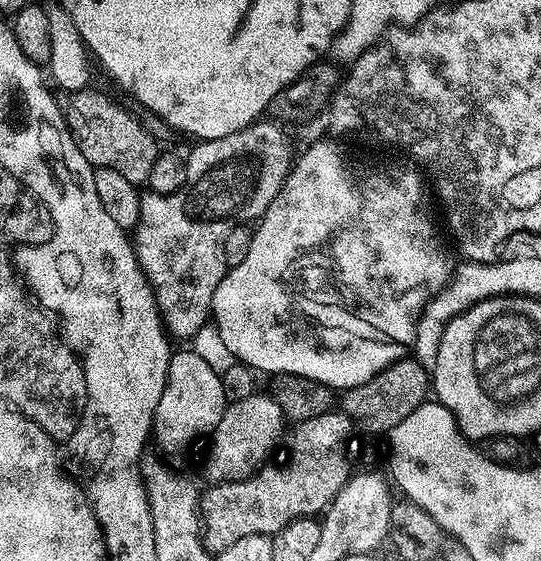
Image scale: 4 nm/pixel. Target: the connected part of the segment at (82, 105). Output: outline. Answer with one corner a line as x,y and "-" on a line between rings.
84,89
77,95
68,93
62,99
64,119
82,151
82,156
86,157
93,168
113,167
128,182
135,185
147,184
148,174
158,154
158,146
152,140
151,133
126,108
119,107
102,92
90,90

